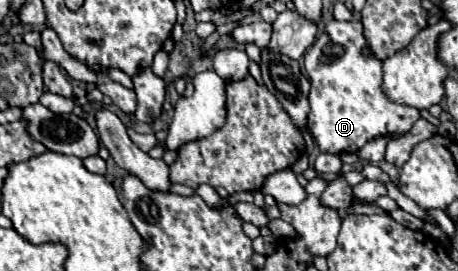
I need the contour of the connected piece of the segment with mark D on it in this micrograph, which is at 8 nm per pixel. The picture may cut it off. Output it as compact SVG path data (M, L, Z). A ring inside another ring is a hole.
M331 21L325 25L323 33L317 37L317 41L305 51L305 71L311 81L311 93L309 93L309 115L307 125L313 133L321 153L357 153L367 141L375 137L387 137L393 133L407 133L411 125L419 119L419 109L407 107L403 103L395 103L387 99L383 91L383 61L377 59L371 53L365 53L367 39L363 35L361 21Z

